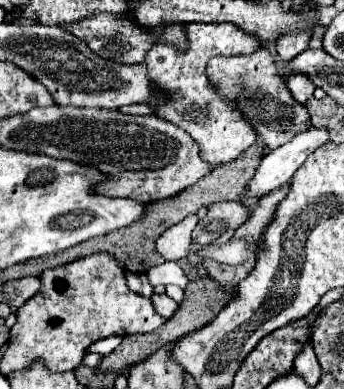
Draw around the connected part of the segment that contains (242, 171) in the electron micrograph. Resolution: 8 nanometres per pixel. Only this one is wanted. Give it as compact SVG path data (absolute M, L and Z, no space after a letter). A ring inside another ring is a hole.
M258 137L254 141L254 145L250 149L246 149L246 153L242 153L242 157L238 157L238 161L230 163L230 165L218 165L214 167L208 175L204 175L200 181L196 181L192 187L180 191L174 197L162 199L158 203L150 203L146 207L146 215L144 219L138 221L138 225L130 225L126 229L118 229L114 233L108 233L104 237L96 237L90 243L94 245L96 251L102 251L102 239L108 239L108 253L118 261L118 265L122 265L124 271L134 271L134 273L146 273L150 267L164 263L164 257L156 251L156 239L172 225L176 225L178 221L182 221L188 215L198 213L200 207L210 207L212 203L218 201L238 201L242 195L246 195L248 183L256 173L256 167L260 165L260 159L266 151L266 143L262 141L262 137Z

